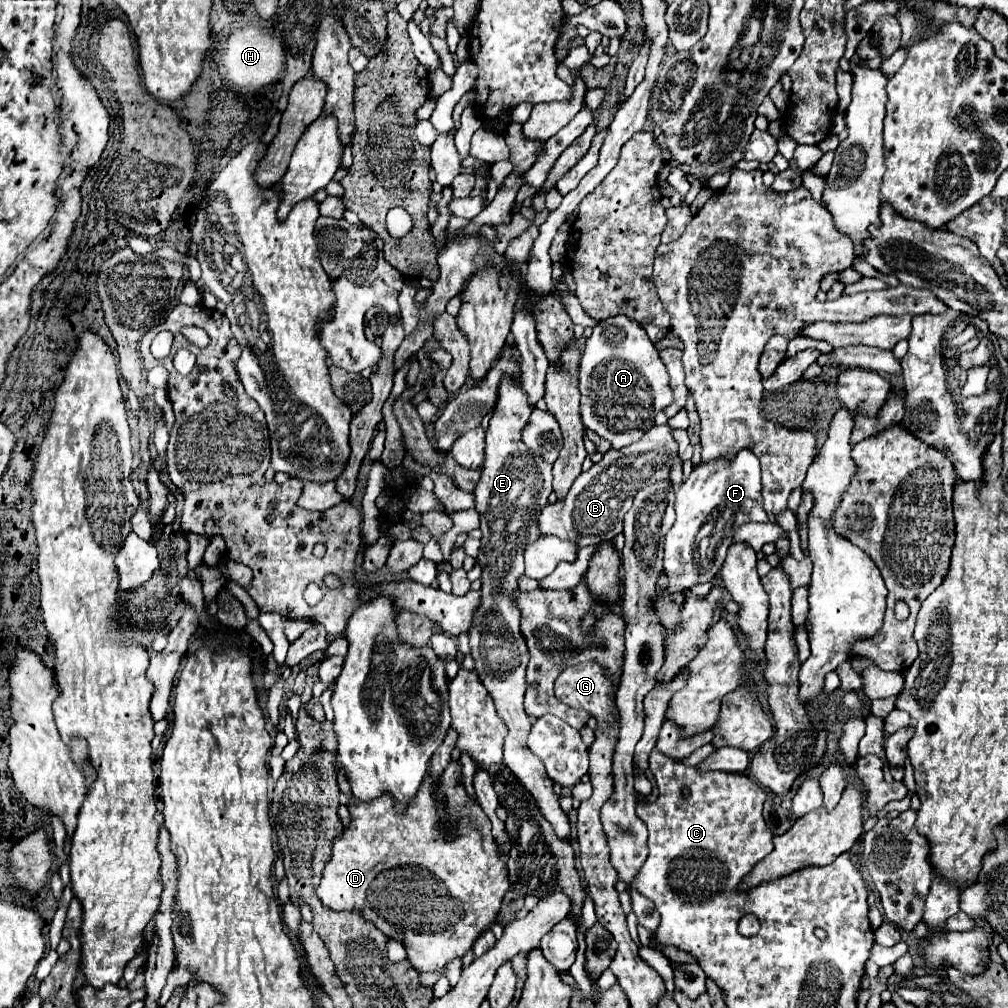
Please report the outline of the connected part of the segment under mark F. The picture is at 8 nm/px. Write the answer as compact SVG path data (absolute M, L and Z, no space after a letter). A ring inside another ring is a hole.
M740 449L734 457L702 461L694 467L690 477L676 491L676 523L664 541L664 571L670 579L668 591L686 591L696 583L712 581L722 567L726 549L734 543L738 527L744 523L768 523L760 491L760 461L750 449ZM704 525L710 525L710 533L704 533L704 541L712 543L704 543L704 549L700 549L698 533Z

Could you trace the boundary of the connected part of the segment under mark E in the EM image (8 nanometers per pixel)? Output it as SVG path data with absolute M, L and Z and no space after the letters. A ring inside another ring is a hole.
M502 377L498 385L498 399L492 409L490 427L486 431L486 453L484 465L480 469L480 481L474 489L476 511L480 513L482 547L478 553L478 565L482 569L482 599L478 609L472 613L470 625L470 649L476 663L476 673L488 693L492 695L500 719L508 727L504 739L504 763L510 771L530 789L542 815L550 821L558 837L566 839L570 835L570 825L566 813L560 809L558 797L552 791L552 781L548 779L542 761L528 749L526 737L530 733L530 719L524 713L524 671L528 663L528 649L520 633L520 611L516 605L518 579L524 575L524 551L542 533L538 529L538 517L548 495L552 493L552 463L534 455L520 437L532 407L528 405L528 395L516 377Z

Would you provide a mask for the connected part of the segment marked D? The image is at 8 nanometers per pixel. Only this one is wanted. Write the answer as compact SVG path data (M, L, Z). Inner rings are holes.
M446 769L438 779L426 775L416 797L410 799L404 811L396 809L396 801L390 793L382 793L368 803L350 797L348 811L350 823L342 829L340 837L334 839L332 859L326 863L320 883L314 887L322 905L334 911L360 913L388 939L400 941L408 953L408 961L418 973L440 971L450 961L462 959L478 935L490 929L510 887L506 857L492 835L490 819L480 803L466 793L462 769ZM440 793L448 817L446 823L442 823L438 815L440 801L436 795Z

